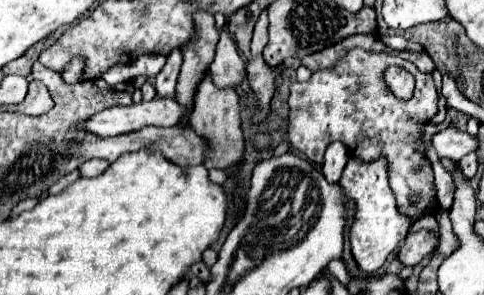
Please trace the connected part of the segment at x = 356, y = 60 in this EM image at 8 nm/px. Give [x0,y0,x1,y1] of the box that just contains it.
[287,48,439,220]

